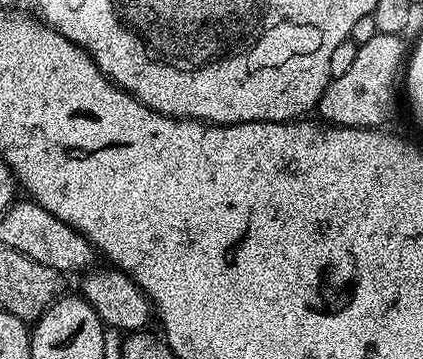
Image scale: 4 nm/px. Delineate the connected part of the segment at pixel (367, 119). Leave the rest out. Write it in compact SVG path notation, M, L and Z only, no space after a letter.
M377 33L370 37L370 41L361 43L357 49L357 57L354 58L350 69L342 77L333 78L328 84L328 88L322 93L318 104L319 118L329 125L337 127L370 127L379 128L383 119L388 119L392 115L392 110L396 107L396 82L401 82L402 72L406 67L406 47L405 40L398 35L382 35Z

